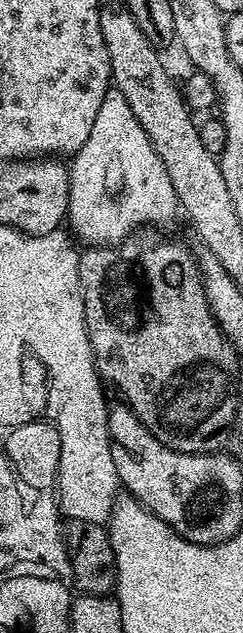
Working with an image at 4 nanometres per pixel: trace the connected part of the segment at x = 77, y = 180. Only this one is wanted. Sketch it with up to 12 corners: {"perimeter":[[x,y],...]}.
{"perimeter":[[110,89],[70,159],[66,223],[84,245],[168,223],[176,190]]}

